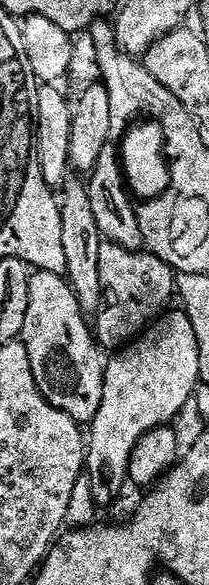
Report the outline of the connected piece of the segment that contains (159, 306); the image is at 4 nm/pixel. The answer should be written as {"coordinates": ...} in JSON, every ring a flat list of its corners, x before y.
{"coordinates":[[105,240,101,241,98,252,98,272,102,305,94,318,94,337,108,352,127,346,143,334,169,309,168,301,178,290,177,275,161,258,151,252,137,252]]}

